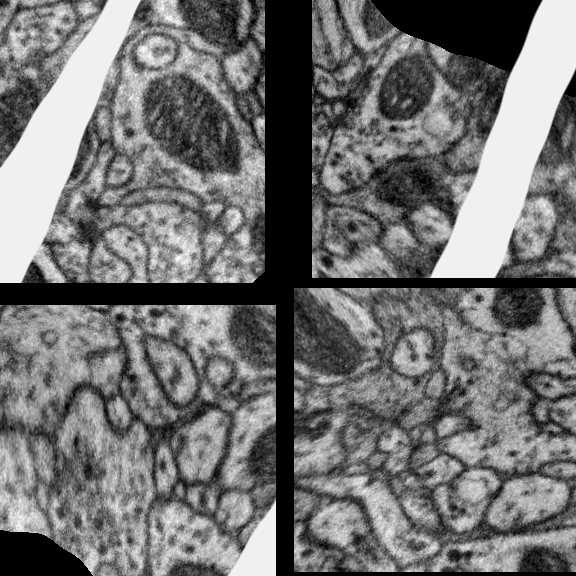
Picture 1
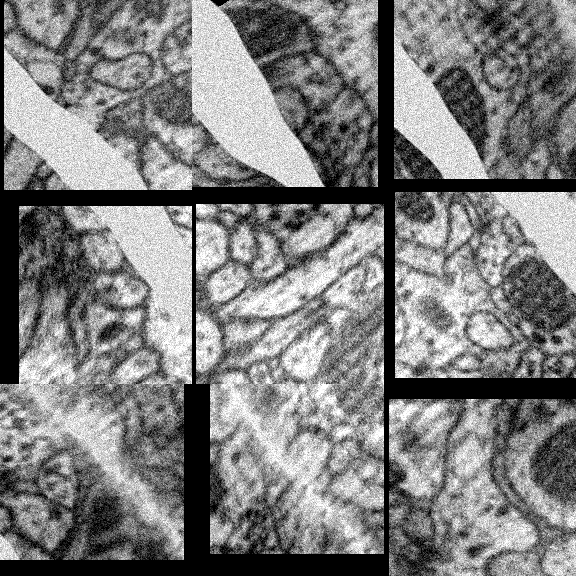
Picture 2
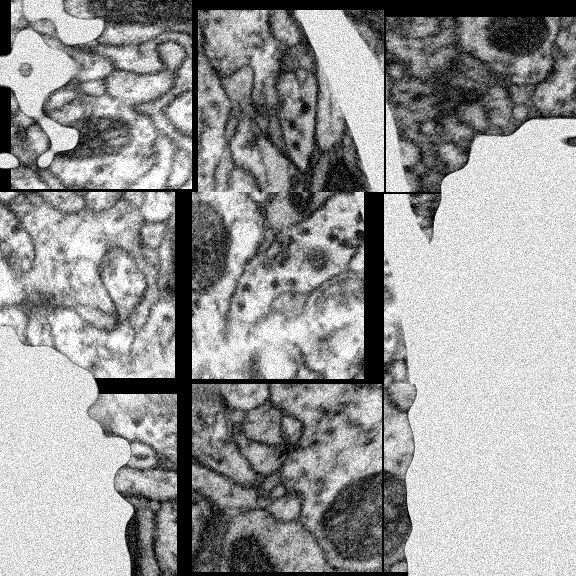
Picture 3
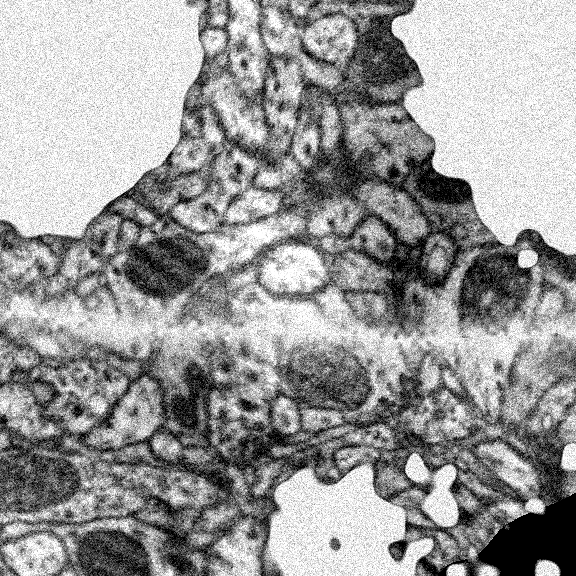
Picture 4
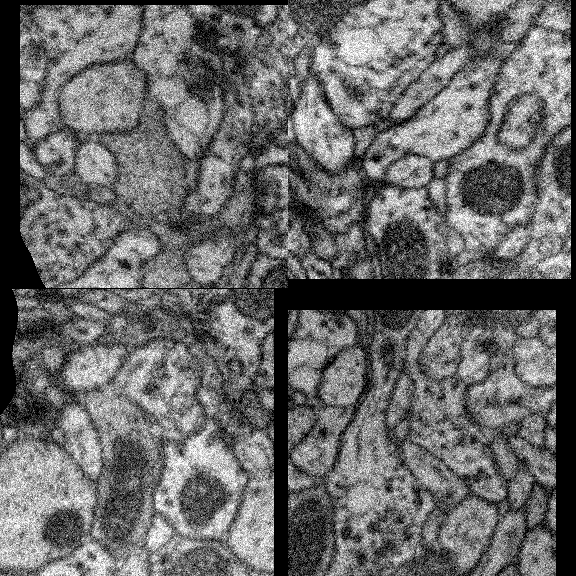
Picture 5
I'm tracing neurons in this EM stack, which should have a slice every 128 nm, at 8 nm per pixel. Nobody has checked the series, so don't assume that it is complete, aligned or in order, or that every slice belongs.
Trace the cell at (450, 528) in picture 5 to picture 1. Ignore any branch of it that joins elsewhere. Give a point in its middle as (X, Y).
(534, 222)

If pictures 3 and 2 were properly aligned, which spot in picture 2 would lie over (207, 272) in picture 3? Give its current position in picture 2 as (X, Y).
(566, 316)

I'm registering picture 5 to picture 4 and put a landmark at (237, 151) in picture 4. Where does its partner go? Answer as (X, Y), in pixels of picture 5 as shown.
(446, 389)

